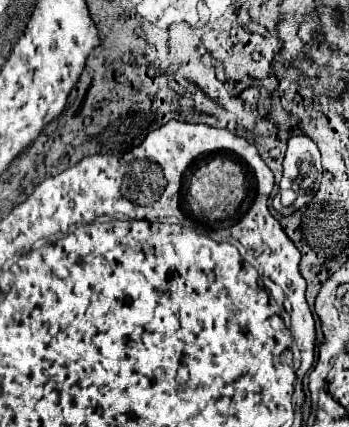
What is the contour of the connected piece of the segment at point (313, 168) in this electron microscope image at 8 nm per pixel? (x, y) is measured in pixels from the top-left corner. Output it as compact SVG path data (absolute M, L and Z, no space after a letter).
M305 134L291 136L283 160L283 178L279 188L291 188L297 194L297 200L293 206L283 208L277 196L273 198L275 210L281 212L283 216L293 214L317 194L319 184L321 184L321 154L317 144Z

